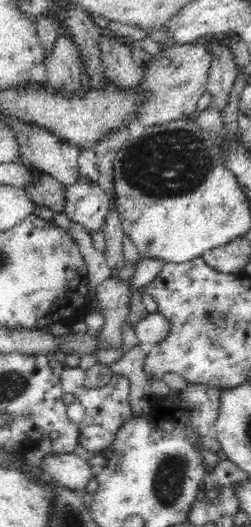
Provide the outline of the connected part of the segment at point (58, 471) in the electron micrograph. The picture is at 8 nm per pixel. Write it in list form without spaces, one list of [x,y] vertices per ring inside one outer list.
[[[74,452],[46,455],[38,467],[49,480],[76,492],[83,492],[90,478],[94,477],[88,461],[81,459]]]

